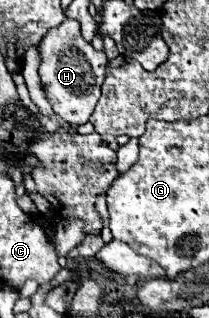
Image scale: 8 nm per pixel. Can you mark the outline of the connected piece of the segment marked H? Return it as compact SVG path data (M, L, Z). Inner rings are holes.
M65 18L57 28L51 28L45 34L45 40L41 40L39 44L39 52L41 52L39 76L41 76L41 84L45 86L47 100L65 122L75 126L85 124L89 120L99 100L101 82L107 66L105 52L93 50L93 46L83 40L79 26L81 24L77 24L77 20Z

